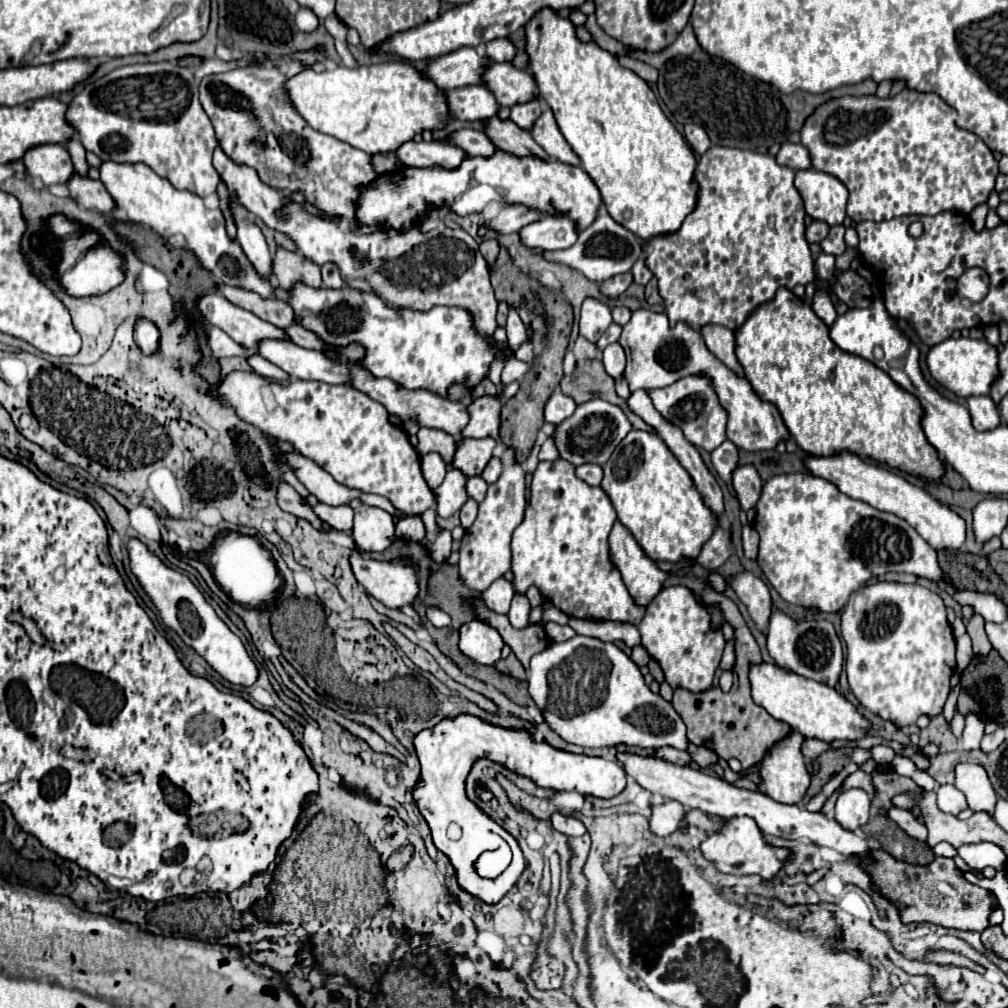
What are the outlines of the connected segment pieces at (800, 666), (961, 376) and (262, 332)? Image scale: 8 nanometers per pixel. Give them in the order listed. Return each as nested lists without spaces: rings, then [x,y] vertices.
[[[774,612],[768,628],[768,650],[776,664],[826,686],[836,686],[840,678],[840,670],[844,664],[842,646],[836,636],[834,626],[828,620],[804,620],[796,622],[782,612]]]
[[[946,338],[932,346],[926,354],[926,364],[932,378],[960,398],[988,394],[988,388],[996,378],[996,360],[998,352],[994,346],[990,346],[986,340],[972,338]]]
[[[218,292],[202,296],[198,300],[198,310],[210,324],[222,328],[232,340],[248,348],[256,348],[262,340],[290,340],[284,328],[260,320],[256,314],[228,302]]]

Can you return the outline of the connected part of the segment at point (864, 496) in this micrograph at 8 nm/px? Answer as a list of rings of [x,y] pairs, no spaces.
[[[848,452],[838,454],[838,456],[810,456],[806,460],[806,466],[808,466],[810,474],[832,480],[844,494],[848,494],[856,500],[864,500],[878,510],[896,514],[898,518],[906,520],[936,550],[940,550],[940,548],[960,548],[964,544],[964,538],[966,538],[964,520],[956,512],[952,512],[948,506],[940,504],[930,494],[926,494],[922,488],[910,484],[908,480],[904,480],[902,476],[898,476],[890,470],[866,464],[858,456],[848,454]]]

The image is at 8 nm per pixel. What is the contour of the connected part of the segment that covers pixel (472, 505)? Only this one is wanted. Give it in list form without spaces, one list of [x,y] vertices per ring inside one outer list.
[[[468,498],[466,504],[460,508],[460,520],[462,520],[464,528],[472,526],[472,522],[476,520],[476,512],[478,512],[478,504],[472,498]]]

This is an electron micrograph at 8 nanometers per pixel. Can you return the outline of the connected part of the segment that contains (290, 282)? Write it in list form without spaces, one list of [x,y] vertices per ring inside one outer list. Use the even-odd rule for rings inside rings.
[[[278,248],[274,256],[274,274],[278,286],[284,290],[292,290],[296,284],[306,284],[312,288],[322,286],[320,266],[304,258],[300,252],[288,252],[284,248]]]

